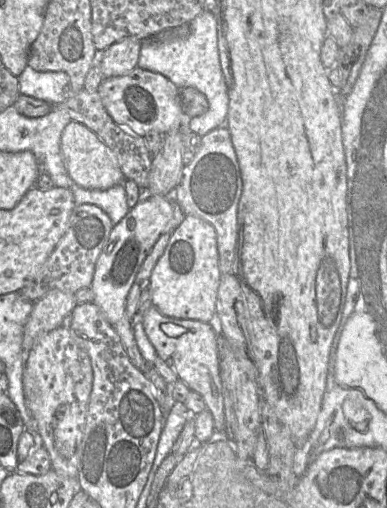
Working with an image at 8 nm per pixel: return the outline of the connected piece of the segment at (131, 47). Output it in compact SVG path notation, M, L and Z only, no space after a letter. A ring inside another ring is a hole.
M124 39L100 53L98 60L105 78L124 76L138 67L141 40Z

